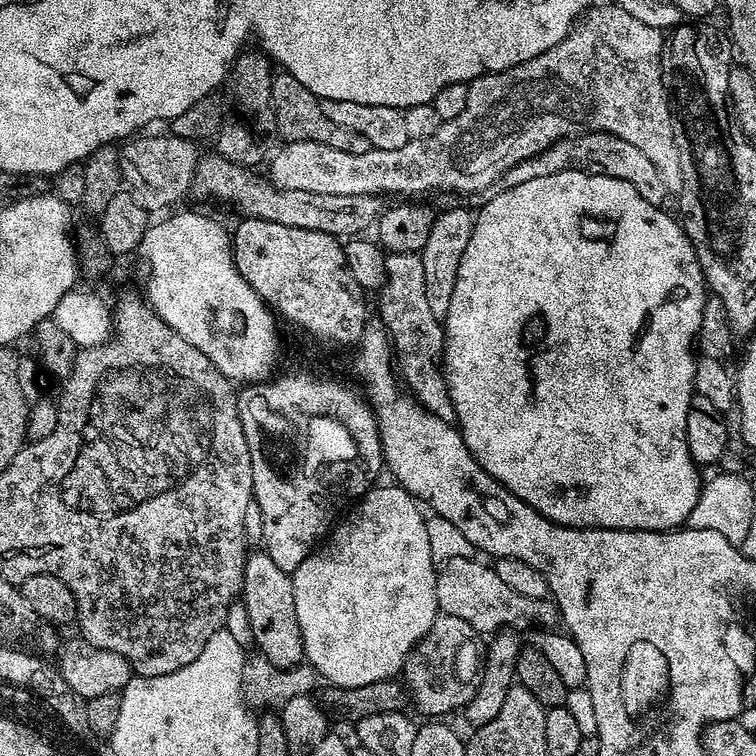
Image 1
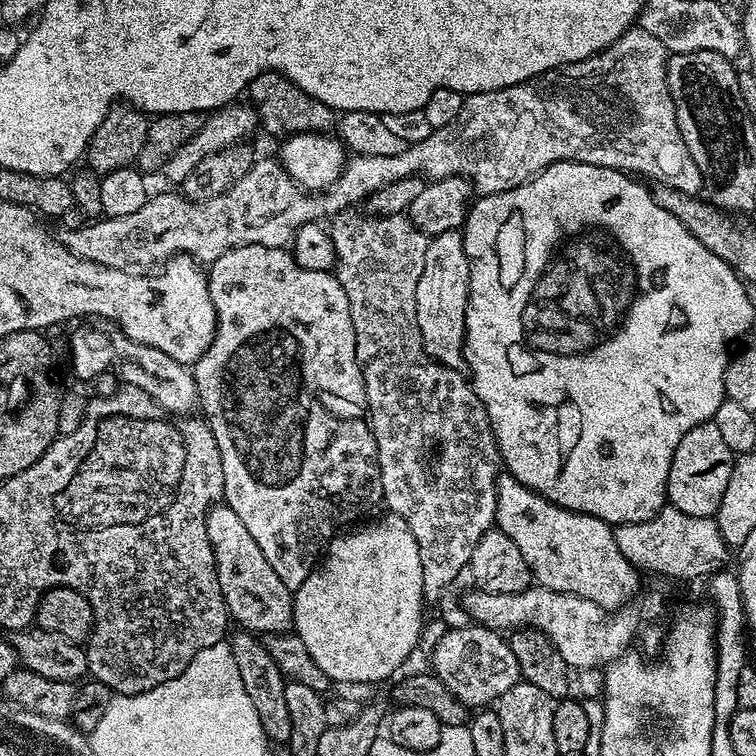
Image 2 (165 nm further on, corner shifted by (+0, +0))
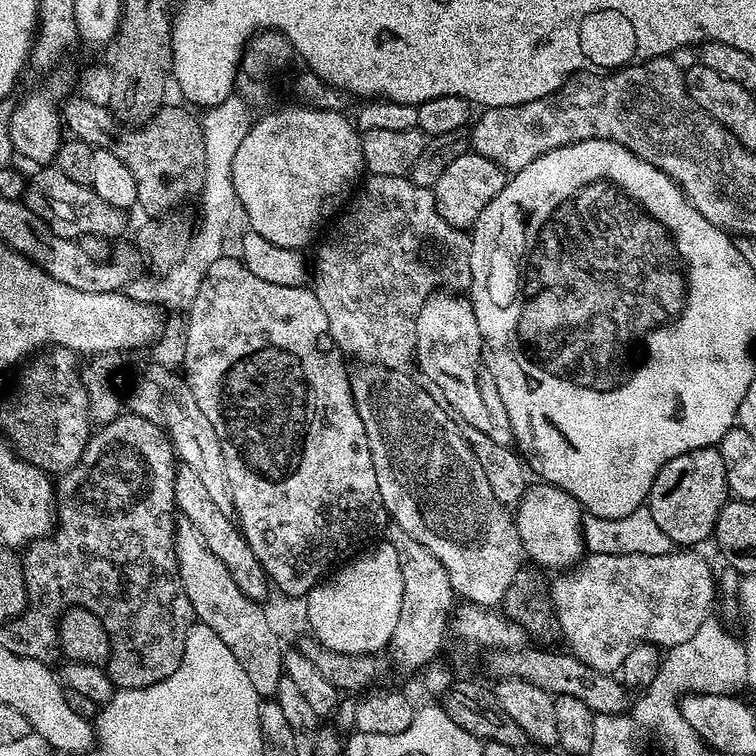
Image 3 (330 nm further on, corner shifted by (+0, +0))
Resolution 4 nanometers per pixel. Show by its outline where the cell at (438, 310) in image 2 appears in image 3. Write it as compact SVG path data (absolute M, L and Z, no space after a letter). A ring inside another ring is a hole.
M440 290L420 305L416 319L414 364L420 367L419 375L435 389L439 399L465 425L468 423L474 431L481 432L484 435L481 437L489 444L508 446L514 440L510 414L506 414L498 386L484 364L484 339L478 330L478 318L472 309L472 300L460 296L463 295Z

